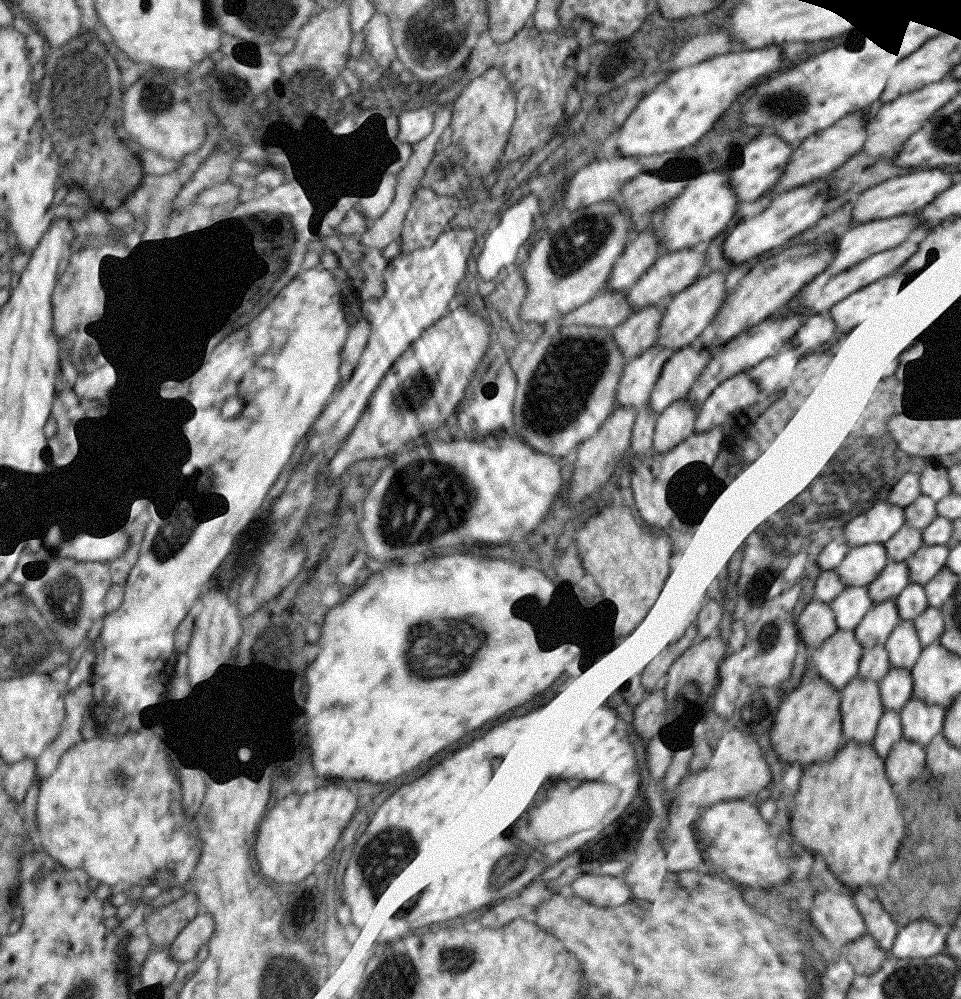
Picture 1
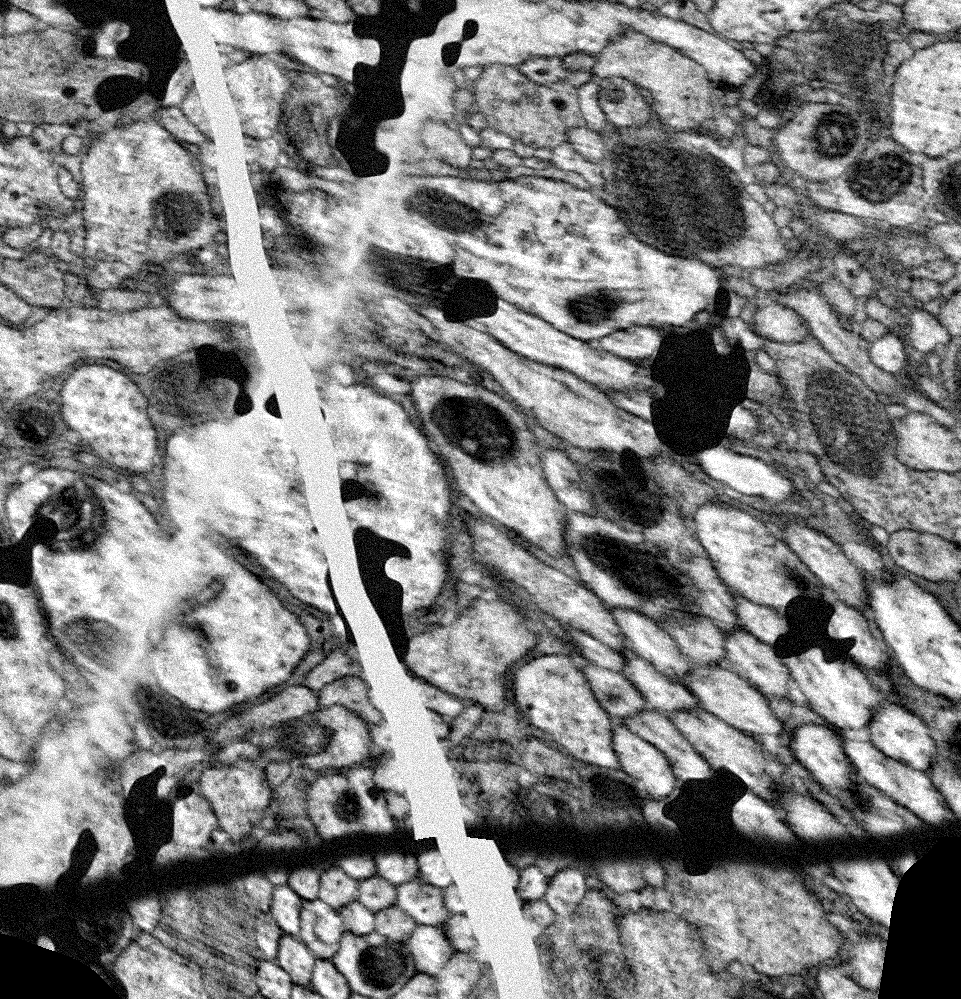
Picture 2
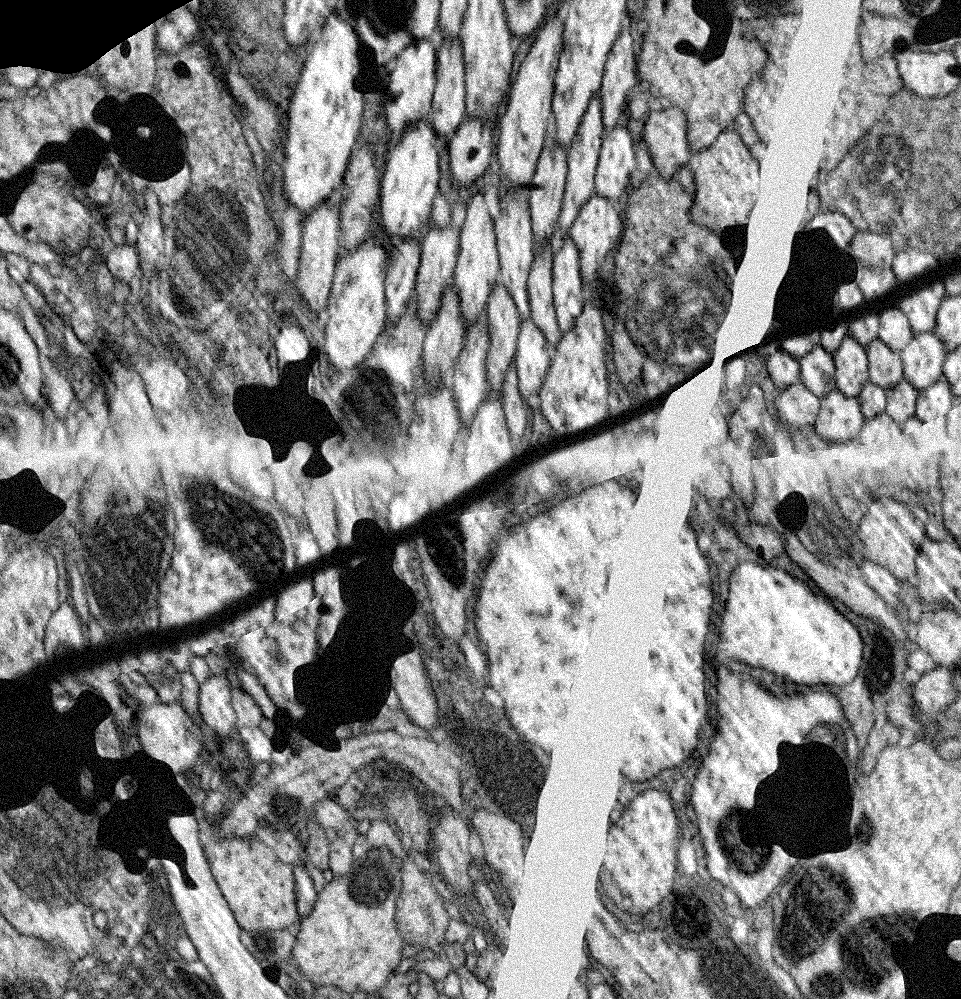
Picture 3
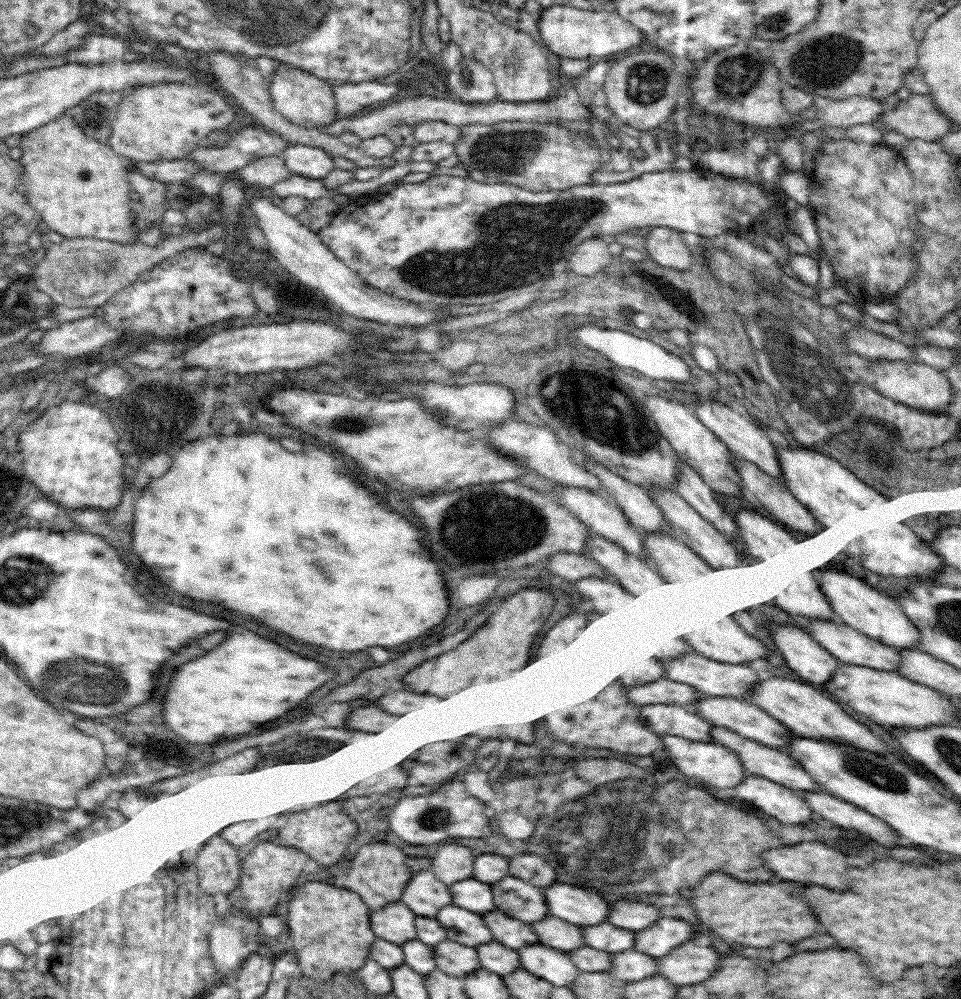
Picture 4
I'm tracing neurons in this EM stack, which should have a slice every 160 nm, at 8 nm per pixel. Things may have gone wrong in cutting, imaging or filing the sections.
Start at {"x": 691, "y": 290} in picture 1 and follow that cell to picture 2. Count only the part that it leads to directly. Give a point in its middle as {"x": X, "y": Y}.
{"x": 731, "y": 699}

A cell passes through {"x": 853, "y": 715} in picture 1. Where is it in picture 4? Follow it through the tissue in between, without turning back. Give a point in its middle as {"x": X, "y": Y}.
{"x": 397, "y": 923}

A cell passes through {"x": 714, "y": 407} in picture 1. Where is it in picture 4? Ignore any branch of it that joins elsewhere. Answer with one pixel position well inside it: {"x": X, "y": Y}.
{"x": 666, "y": 720}

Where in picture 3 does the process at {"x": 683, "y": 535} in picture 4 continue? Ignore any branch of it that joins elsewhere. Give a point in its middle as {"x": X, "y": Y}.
{"x": 439, "y": 256}

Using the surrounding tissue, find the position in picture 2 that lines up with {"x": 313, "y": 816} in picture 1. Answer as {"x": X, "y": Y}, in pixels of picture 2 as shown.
{"x": 133, "y": 424}

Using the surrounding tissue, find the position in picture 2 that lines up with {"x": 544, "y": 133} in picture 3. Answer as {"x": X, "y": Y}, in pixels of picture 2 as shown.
{"x": 770, "y": 823}

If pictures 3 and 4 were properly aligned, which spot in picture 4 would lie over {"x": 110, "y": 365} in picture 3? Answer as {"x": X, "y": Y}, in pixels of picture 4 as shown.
{"x": 703, "y": 196}

